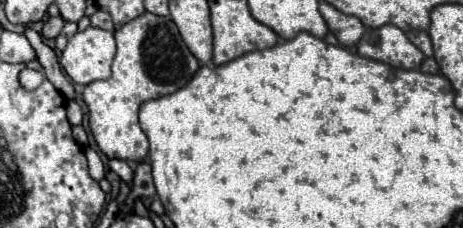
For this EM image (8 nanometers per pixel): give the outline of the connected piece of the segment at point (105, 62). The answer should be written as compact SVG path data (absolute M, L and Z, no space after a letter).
M88 27L86 31L78 31L66 45L60 57L60 65L68 73L68 77L78 83L78 85L88 85L98 79L108 79L110 77L110 65L116 53L116 41L110 31L98 29L98 27Z

